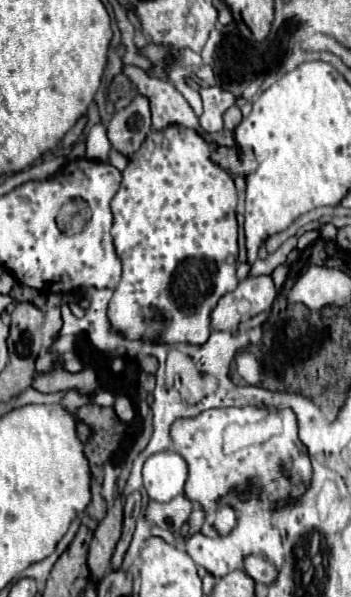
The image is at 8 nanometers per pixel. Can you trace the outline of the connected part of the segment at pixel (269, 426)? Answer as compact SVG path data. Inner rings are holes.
M225 407L207 409L191 419L177 419L171 425L173 451L179 453L189 469L185 481L185 497L203 507L203 511L213 511L219 499L231 491L237 491L243 499L253 493L259 499L267 499L271 507L279 509L299 499L297 493L307 491L313 477L313 467L309 461L307 447L299 441L297 415L291 409L273 407ZM227 425L255 425L261 427L255 435L255 443L239 449L237 453L223 451L223 431Z

